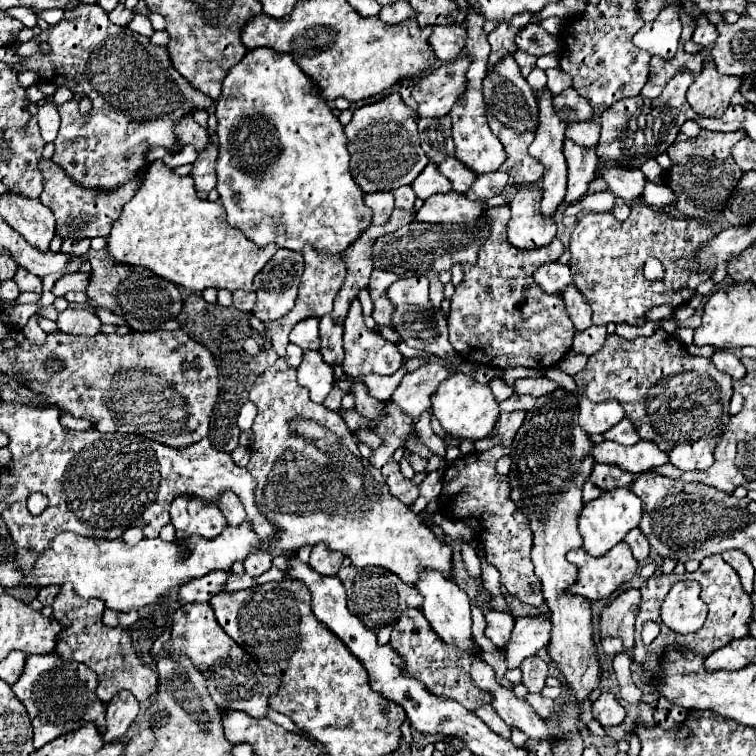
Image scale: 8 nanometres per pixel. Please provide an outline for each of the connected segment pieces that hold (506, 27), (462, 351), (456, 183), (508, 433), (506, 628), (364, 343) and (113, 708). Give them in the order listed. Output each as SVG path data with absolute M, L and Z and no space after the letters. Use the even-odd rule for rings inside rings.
M520 13L516 15L512 21L508 23L500 23L496 27L496 31L492 31L488 35L488 41L492 45L492 53L490 53L490 61L488 61L488 73L492 73L492 69L500 63L500 59L504 59L506 55L512 55L516 53L516 35L520 29L524 29L528 23L534 21L534 15L532 13Z
M508 205L492 207L484 213L490 221L490 239L482 245L476 265L462 265L464 281L456 287L452 295L452 309L448 315L450 343L456 353L474 363L474 367L528 367L528 369L548 369L554 367L572 347L574 325L568 317L564 299L560 295L546 295L536 283L532 273L544 265L560 259L564 247L560 239L552 245L522 251L508 245L506 221L510 217ZM474 315L478 325L474 329L464 327L464 317Z
M448 157L448 161L440 163L436 167L444 177L448 177L448 181L452 181L452 189L456 193L466 193L466 189L474 183L476 173L470 171L466 165L462 165L456 157Z
M526 411L502 413L502 415L500 415L500 421L498 421L496 427L494 427L494 431L492 431L486 439L480 439L480 441L474 443L476 449L478 449L478 451L488 451L488 449L492 449L492 447L496 447L496 445L508 447L508 445L512 443L512 439L514 439L516 431L520 429L524 417L526 417Z
M490 611L486 613L486 637L492 639L492 643L498 649L504 649L510 639L510 631L514 627L514 617L510 613L500 613L500 611Z
M358 299L352 301L348 317L344 321L344 353L346 353L346 357L344 357L342 369L350 377L362 377L362 375L370 375L370 373L394 375L400 369L400 365L404 363L404 357L396 345L392 345L390 341L380 337L380 333L376 333L374 329L368 329L364 325L362 307L360 307Z
M118 691L114 695L114 699L108 703L108 711L106 711L106 733L104 733L104 741L116 741L118 737L122 737L128 727L134 723L138 715L138 701L130 691Z

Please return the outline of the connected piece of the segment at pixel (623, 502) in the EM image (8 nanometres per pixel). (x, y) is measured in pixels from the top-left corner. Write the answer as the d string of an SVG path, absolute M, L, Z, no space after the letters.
M614 489L614 491L604 491L596 501L590 501L584 505L578 525L580 533L584 537L582 549L590 553L592 557L602 557L608 553L614 545L624 541L626 533L630 529L636 529L642 519L642 501L636 497L630 489Z

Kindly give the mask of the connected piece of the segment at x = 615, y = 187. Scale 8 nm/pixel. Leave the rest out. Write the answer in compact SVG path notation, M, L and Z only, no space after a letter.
M608 163L604 165L602 177L608 183L610 191L626 203L632 203L644 195L646 177L640 169L620 169L616 163Z

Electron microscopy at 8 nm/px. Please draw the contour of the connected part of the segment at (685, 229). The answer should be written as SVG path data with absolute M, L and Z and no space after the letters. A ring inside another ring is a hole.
M644 205L644 209L632 207L632 213L624 223L616 221L610 211L586 213L576 223L570 237L570 265L578 267L574 283L592 307L594 325L630 323L642 327L646 323L646 313L652 307L670 305L672 309L676 309L686 305L692 295L696 295L696 287L710 279L712 273L680 269L674 259L696 257L700 247L714 235L714 229L704 221L690 217L672 217L670 213L652 209L648 205ZM648 257L658 257L662 261L662 283L654 283L644 277L642 269Z

